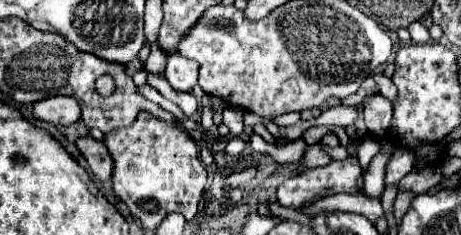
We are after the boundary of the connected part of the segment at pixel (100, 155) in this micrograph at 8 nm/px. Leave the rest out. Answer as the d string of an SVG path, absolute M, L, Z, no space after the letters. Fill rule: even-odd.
M91 136L85 138L77 138L77 148L81 150L81 154L85 156L89 168L93 170L95 178L99 182L109 182L113 176L113 158L109 158L109 150L105 150L105 144L99 140L93 140Z

